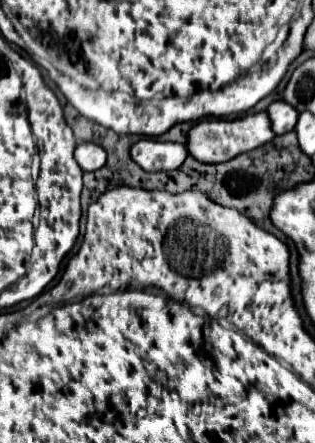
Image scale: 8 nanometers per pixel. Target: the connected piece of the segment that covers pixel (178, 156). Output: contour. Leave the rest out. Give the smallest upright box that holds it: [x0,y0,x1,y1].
[131,138,187,172]

